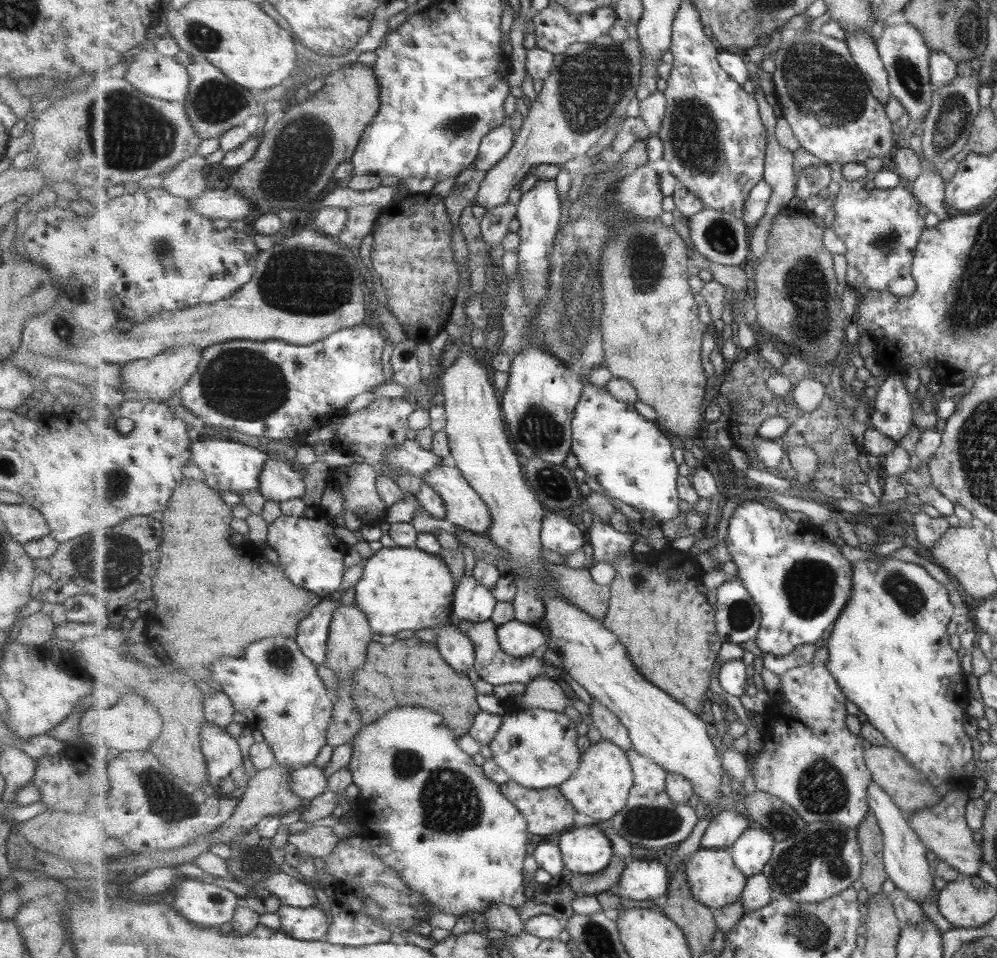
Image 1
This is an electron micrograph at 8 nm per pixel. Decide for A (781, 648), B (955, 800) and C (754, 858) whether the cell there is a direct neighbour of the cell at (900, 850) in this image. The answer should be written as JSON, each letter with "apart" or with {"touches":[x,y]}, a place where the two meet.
{"A":"apart","B":{"touches":[914,832]},"C":"apart"}

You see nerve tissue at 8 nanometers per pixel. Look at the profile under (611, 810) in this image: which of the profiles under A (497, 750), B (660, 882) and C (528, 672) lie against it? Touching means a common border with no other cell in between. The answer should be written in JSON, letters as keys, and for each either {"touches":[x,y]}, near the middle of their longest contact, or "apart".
{"A":{"touches":[576,772]},"B":"apart","C":"apart"}

